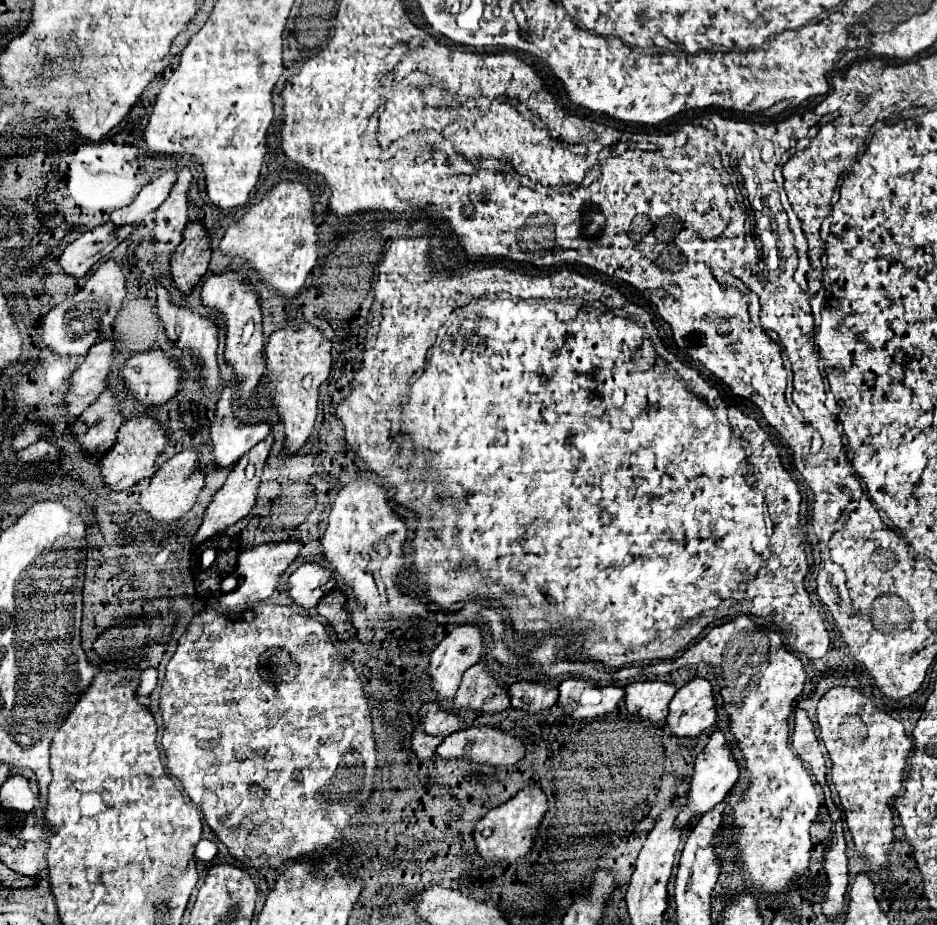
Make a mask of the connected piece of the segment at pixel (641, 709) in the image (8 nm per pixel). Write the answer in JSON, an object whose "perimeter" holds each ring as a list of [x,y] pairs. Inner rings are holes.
{"perimeter":[[[636,681],[626,687],[626,709],[630,715],[650,719],[654,723],[668,717],[668,703],[676,695],[676,687],[666,681]]]}

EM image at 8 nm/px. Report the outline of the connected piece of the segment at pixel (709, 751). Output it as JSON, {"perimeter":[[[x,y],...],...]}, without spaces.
{"perimeter":[[[718,727],[718,729],[712,733],[712,737],[710,737],[706,749],[704,749],[704,751],[698,755],[698,759],[696,759],[694,775],[692,775],[692,781],[690,781],[690,795],[688,795],[686,803],[684,803],[682,813],[678,815],[678,823],[686,825],[692,817],[702,815],[704,811],[710,811],[716,803],[720,803],[720,801],[726,797],[726,793],[734,787],[734,783],[738,781],[740,771],[742,771],[742,769],[740,769],[740,765],[736,763],[732,751],[730,751],[730,747],[728,747],[726,735],[724,735],[724,731]]]}

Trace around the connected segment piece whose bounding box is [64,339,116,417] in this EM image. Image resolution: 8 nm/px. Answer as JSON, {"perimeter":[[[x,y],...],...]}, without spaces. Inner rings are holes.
{"perimeter":[[[104,339],[96,343],[82,365],[70,379],[70,389],[64,397],[64,409],[68,415],[78,417],[88,405],[92,405],[106,389],[108,373],[116,359],[116,339]]]}

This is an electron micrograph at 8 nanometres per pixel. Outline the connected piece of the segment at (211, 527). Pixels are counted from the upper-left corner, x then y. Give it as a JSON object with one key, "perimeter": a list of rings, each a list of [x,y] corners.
{"perimeter":[[[268,433],[268,437],[266,437],[264,441],[256,443],[248,453],[244,453],[244,455],[240,457],[240,461],[238,461],[238,463],[234,465],[234,469],[230,471],[224,487],[214,495],[214,499],[212,499],[208,511],[206,511],[206,517],[204,517],[202,525],[198,527],[198,531],[196,531],[196,535],[194,535],[194,545],[210,539],[210,537],[216,535],[218,531],[228,529],[230,525],[234,525],[236,521],[240,521],[242,517],[246,517],[246,515],[252,511],[252,507],[254,507],[254,503],[256,503],[256,491],[258,491],[258,487],[260,487],[262,469],[264,469],[264,465],[266,465],[268,455],[270,455],[272,443],[274,443],[274,435]]]}

